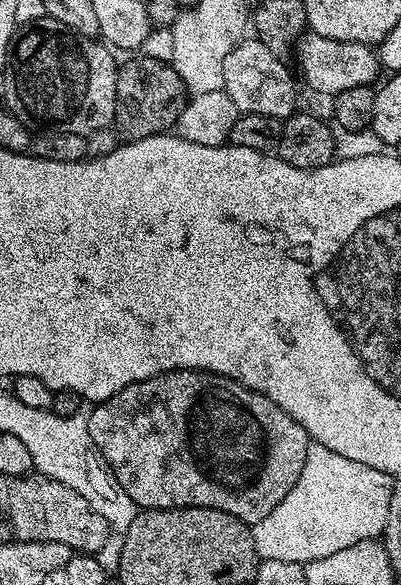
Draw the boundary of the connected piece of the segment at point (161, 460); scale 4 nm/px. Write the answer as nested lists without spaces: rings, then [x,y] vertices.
[[[170,371],[164,375],[158,375],[145,381],[137,381],[125,389],[121,389],[113,397],[96,402],[95,408],[90,408],[87,420],[89,421],[89,433],[93,437],[93,445],[105,457],[107,464],[113,469],[117,481],[133,497],[133,501],[141,509],[152,507],[153,509],[169,509],[170,507],[208,507],[209,509],[221,509],[233,517],[237,517],[243,523],[254,525],[260,523],[281,501],[285,501],[285,493],[297,485],[297,479],[301,477],[301,471],[305,469],[305,457],[309,453],[313,440],[307,435],[305,429],[285,409],[281,409],[273,401],[269,401],[267,395],[257,393],[237,381],[233,381],[224,375],[215,375],[212,371]]]

